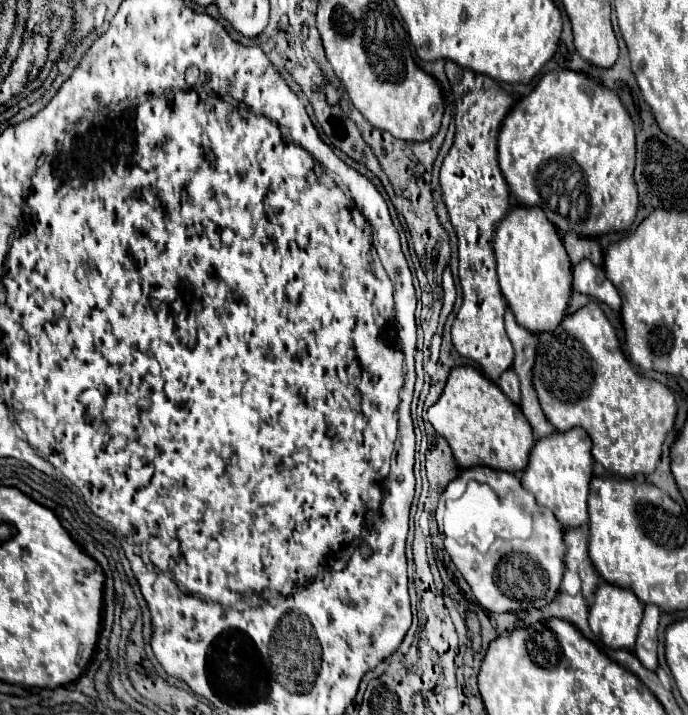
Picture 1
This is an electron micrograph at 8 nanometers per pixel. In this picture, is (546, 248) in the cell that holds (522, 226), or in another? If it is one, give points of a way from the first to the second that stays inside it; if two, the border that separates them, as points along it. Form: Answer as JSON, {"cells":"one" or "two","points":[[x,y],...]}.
{"cells":"one","points":[[528,242]]}

